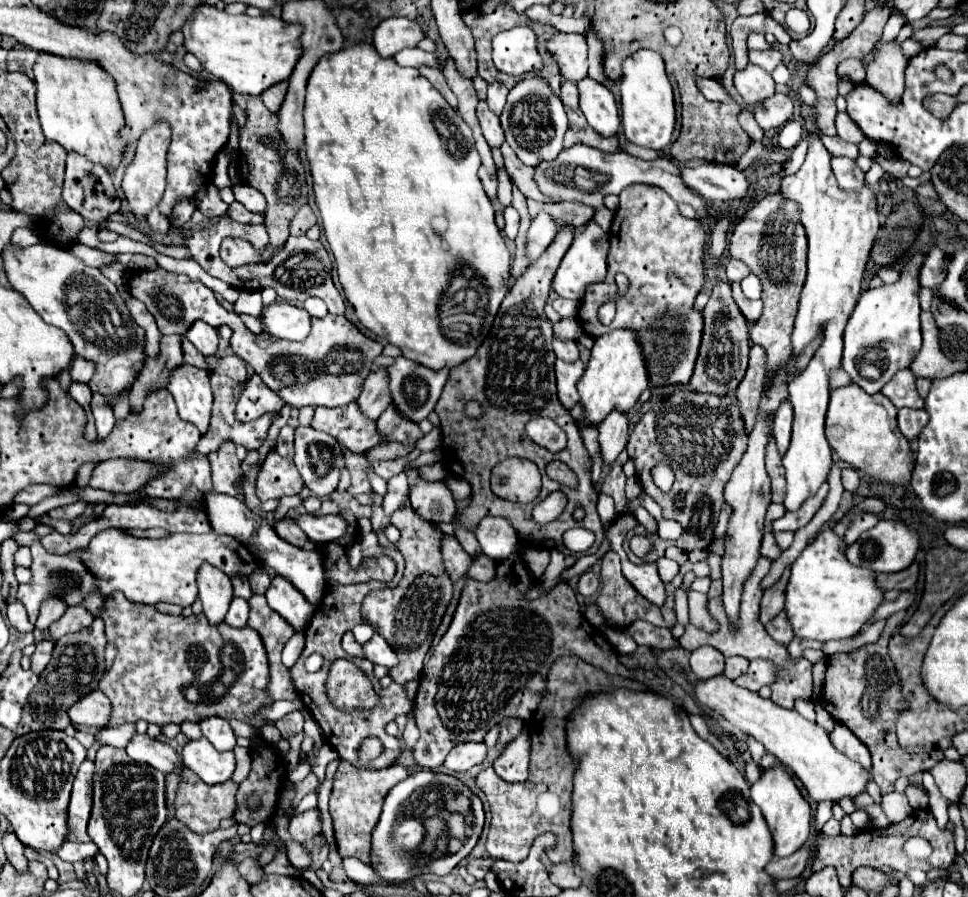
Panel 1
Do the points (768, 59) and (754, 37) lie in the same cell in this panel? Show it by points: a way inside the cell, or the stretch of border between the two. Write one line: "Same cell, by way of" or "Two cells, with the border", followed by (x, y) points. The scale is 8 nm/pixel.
Two cells, with the border (749, 50), (763, 51), (770, 50), (774, 47)

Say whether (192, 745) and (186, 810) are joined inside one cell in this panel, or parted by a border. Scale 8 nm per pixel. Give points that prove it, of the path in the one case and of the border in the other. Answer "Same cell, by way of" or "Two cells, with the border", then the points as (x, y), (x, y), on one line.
Two cells, with the border (184, 767), (187, 767), (189, 770), (192, 770), (199, 778), (201, 778), (203, 782), (206, 782), (210, 785), (222, 784), (223, 782), (232, 779)

